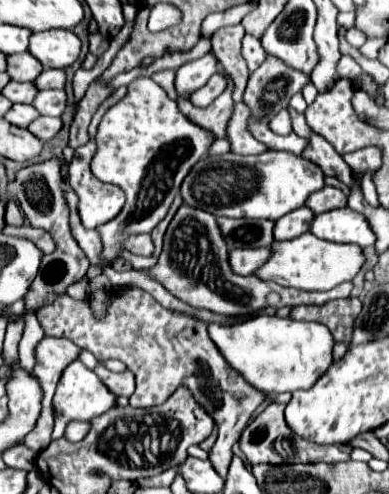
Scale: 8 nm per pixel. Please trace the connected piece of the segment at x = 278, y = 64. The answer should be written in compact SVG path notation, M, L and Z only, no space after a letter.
M268 56L268 60L256 72L250 74L242 102L250 108L250 124L248 124L248 128L250 128L250 134L258 142L266 144L272 150L288 150L288 152L294 152L294 154L302 154L302 150L306 148L306 140L304 138L296 136L296 134L278 136L278 134L274 134L268 128L268 124L276 116L276 112L280 112L282 108L288 106L288 102L294 96L294 92L300 92L306 82L308 82L308 76L306 74L288 68L286 64L282 64L282 60L278 60L274 56Z

